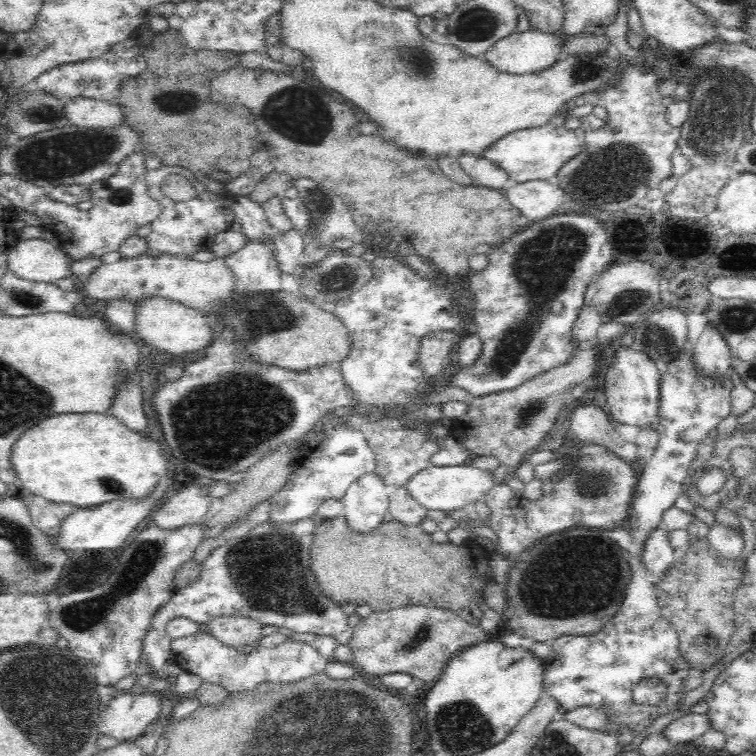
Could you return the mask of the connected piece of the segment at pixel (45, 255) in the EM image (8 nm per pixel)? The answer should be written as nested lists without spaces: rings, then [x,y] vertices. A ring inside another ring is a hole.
[[[37,236],[17,242],[10,250],[7,268],[26,281],[53,284],[64,278],[75,280],[68,256],[60,247]]]

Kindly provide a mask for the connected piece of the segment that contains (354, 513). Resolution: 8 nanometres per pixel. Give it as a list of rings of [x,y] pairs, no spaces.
[[[377,474],[360,476],[341,500],[350,532],[368,536],[388,518],[389,498],[397,486],[384,486]]]

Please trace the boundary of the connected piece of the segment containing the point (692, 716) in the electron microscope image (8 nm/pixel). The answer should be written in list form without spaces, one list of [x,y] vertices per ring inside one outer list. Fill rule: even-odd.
[[[691,712],[672,723],[664,729],[668,739],[674,746],[684,744],[698,744],[704,734],[713,729],[712,720],[707,713]]]

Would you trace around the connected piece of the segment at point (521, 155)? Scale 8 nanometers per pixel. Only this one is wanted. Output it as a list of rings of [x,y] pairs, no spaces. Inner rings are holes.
[[[557,110],[546,124],[508,134],[498,142],[494,142],[482,156],[504,169],[509,178],[518,184],[529,180],[554,181],[562,166],[584,149],[584,129],[568,127],[567,115],[567,112]]]

